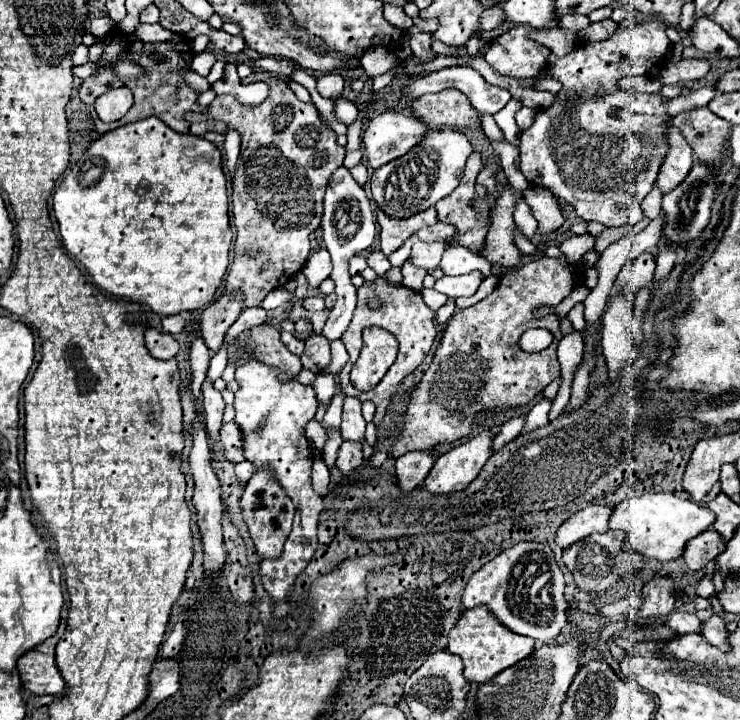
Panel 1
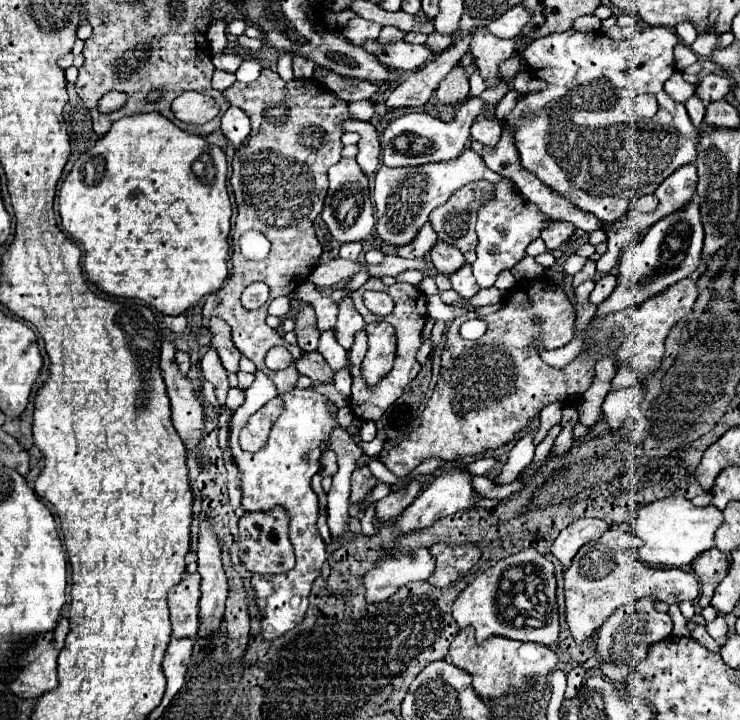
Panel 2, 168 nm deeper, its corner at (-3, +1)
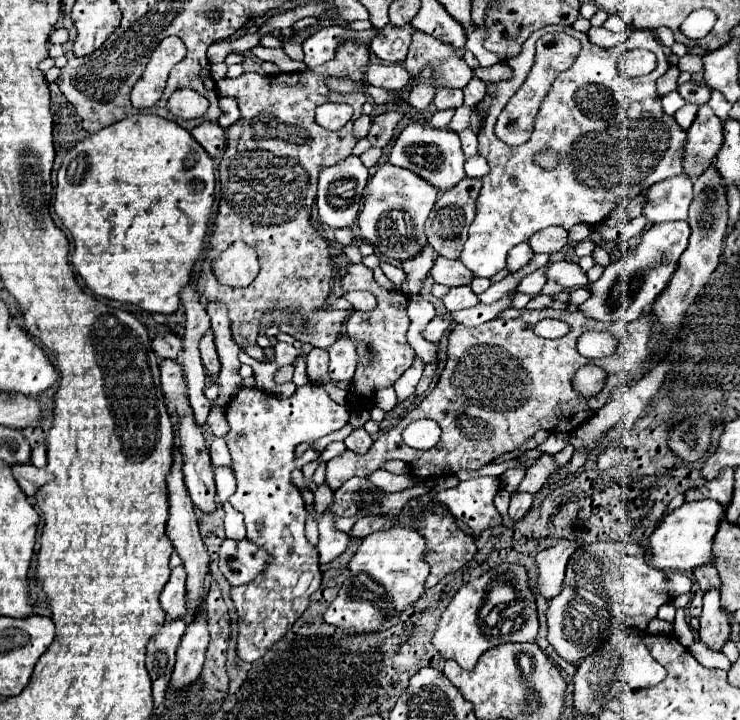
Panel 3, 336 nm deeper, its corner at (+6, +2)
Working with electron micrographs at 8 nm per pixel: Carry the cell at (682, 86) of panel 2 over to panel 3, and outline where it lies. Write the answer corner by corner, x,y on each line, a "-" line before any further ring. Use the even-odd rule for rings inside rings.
673,92
673,94
667,94
665,98
661,98
661,106
663,106
665,114
673,116
679,108
683,108
683,106
685,106
685,100
683,100
677,92

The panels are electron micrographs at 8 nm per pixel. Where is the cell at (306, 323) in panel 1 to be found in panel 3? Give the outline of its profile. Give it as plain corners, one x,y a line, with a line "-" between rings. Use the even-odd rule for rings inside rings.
299,356
297,358
297,364
295,364
295,376
293,376
293,382
295,386
305,386
309,382
309,378
305,378
305,356

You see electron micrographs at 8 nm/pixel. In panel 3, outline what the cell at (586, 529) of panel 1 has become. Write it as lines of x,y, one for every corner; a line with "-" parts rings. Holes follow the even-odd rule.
557,540
553,548
547,548
535,556
537,564
537,590
545,600
551,600
561,594
561,584
563,584
563,574
569,556
575,552
573,542

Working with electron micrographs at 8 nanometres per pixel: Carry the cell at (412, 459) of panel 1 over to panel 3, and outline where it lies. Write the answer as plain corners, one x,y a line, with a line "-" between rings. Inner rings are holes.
365,516
365,518
359,518
355,522
349,536
351,538
365,538
365,536
375,534
375,532
385,530
385,528
389,528
389,520
385,516

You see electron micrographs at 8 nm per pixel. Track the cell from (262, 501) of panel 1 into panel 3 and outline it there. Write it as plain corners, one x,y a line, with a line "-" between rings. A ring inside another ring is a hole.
225,540
219,550
219,570
231,586
243,586
251,582
265,566
265,552
257,550
249,540

